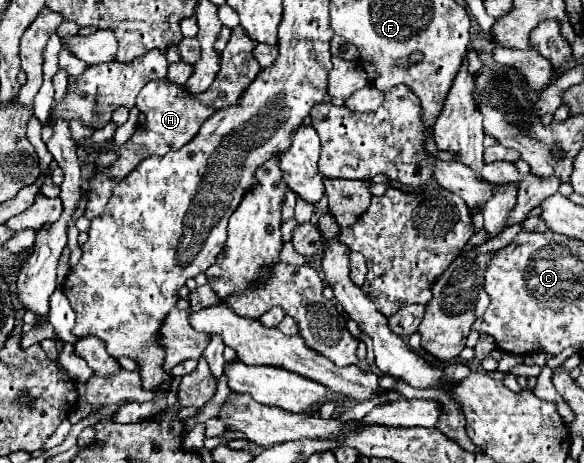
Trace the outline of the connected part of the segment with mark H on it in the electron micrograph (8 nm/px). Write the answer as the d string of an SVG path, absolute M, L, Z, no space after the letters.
M238 25L232 29L232 37L226 45L226 49L222 51L222 61L220 61L220 73L216 75L214 83L200 95L188 95L186 91L182 91L180 85L172 85L168 79L162 79L158 83L148 83L142 87L136 107L146 115L146 121L142 125L136 127L134 135L130 137L128 143L120 145L120 147L112 147L118 153L118 159L112 167L100 171L94 175L92 179L92 187L88 193L88 205L84 211L86 219L94 219L96 215L100 215L100 211L104 211L112 187L118 185L142 159L150 157L150 155L166 155L168 151L176 151L182 145L186 145L202 127L202 123L212 117L218 109L224 109L226 105L236 103L236 99L244 93L244 89L256 79L256 75L260 73L260 65L256 63L256 59L252 57L252 51L258 43L254 39L248 39L246 31Z

